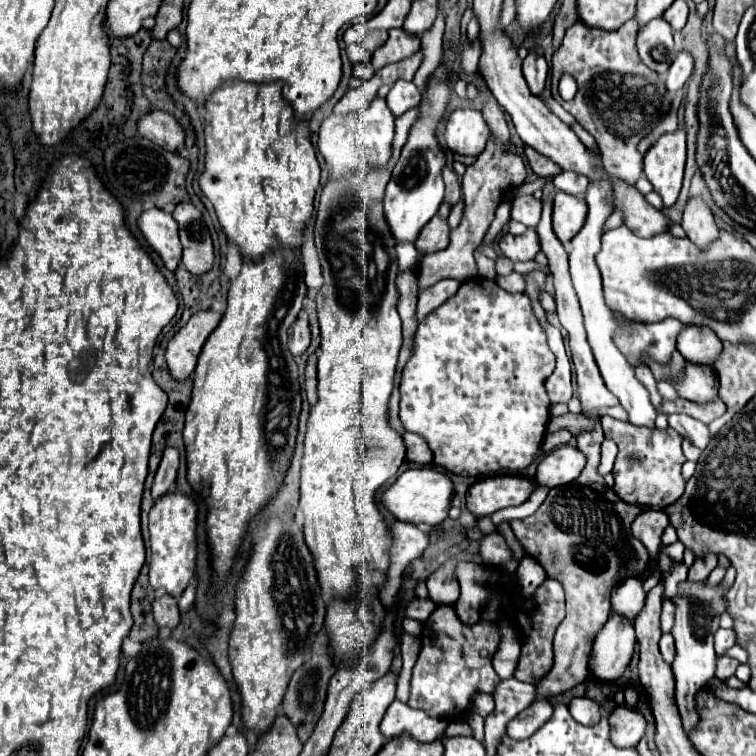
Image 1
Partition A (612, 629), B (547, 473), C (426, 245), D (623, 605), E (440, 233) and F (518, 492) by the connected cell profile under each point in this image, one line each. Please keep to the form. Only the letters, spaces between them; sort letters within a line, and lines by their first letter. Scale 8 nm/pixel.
A
B
C E
D
F

